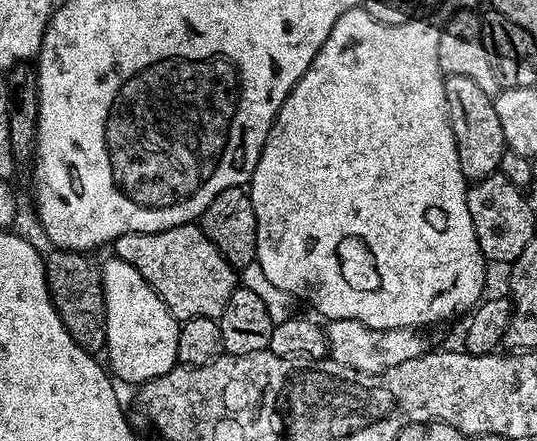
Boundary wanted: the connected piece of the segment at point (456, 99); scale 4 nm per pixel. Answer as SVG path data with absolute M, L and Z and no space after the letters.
M466 75L445 76L446 107L448 122L454 131L454 143L458 147L458 163L462 167L464 180L475 183L489 177L500 168L500 160L505 151L502 122L498 120L498 111L494 111L494 100L473 83Z

